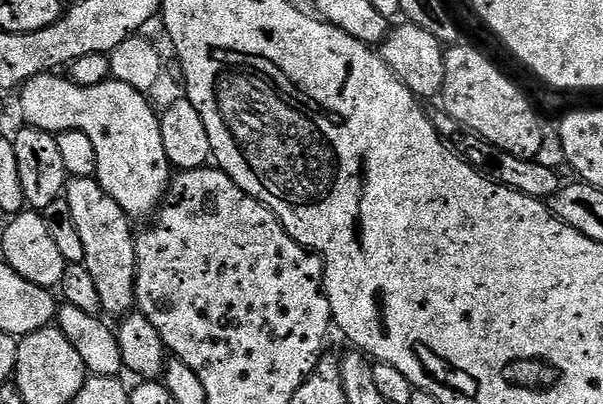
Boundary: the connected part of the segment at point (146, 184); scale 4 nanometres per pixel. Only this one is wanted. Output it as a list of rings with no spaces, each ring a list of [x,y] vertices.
[[[53,72],[41,73],[39,77],[34,77],[32,80],[26,82],[20,90],[20,96],[22,96],[22,117],[26,120],[23,122],[25,122],[29,128],[42,129],[45,133],[55,135],[63,133],[64,131],[80,131],[84,135],[88,135],[88,139],[92,139],[92,143],[96,147],[96,163],[98,164],[98,172],[96,174],[97,181],[100,187],[123,208],[129,218],[137,219],[137,217],[147,217],[147,219],[150,219],[157,214],[160,206],[167,200],[168,190],[172,185],[172,166],[168,155],[164,155],[164,139],[160,135],[159,114],[156,112],[156,109],[154,113],[153,107],[146,102],[146,100],[148,100],[147,94],[142,93],[139,89],[128,87],[128,83],[120,83],[113,79],[105,81],[104,83],[96,83],[96,87],[84,87],[83,85],[76,84],[75,81],[71,81],[69,76],[59,75],[57,72]]]

